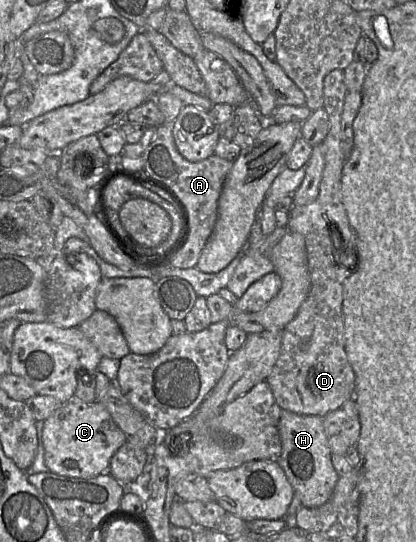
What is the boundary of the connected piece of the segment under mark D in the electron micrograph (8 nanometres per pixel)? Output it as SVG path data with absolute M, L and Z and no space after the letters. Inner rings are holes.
M335 69L331 71L329 74L326 75L324 78L324 86L323 86L323 93L324 93L324 106L323 108L326 110L329 120L330 120L330 128L328 134L324 141L322 142L322 151L324 154L325 159L325 166L323 170L322 179L319 185L319 192L316 199L309 203L308 205L304 206L293 206L291 211L289 212L289 223L288 223L288 230L297 232L301 234L305 239L305 246L306 246L306 255L307 255L307 265L308 271L310 275L310 290L307 295L307 298L300 306L296 316L292 321L290 321L282 330L282 342L281 342L281 349L280 354L275 362L270 374L266 378L266 382L269 384L270 389L273 393L273 396L282 410L288 410L300 415L315 415L324 418L329 412L334 411L336 409L342 408L344 403L354 398L355 395L355 373L354 370L348 360L348 356L345 350L345 340L344 340L344 320L343 320L343 312L342 312L342 305L343 305L343 290L344 290L344 281L346 278L350 276L353 272L353 265L352 265L352 257L351 260L346 260L345 257L345 241L346 239L346 225L350 228L350 223L348 219L348 215L346 209L343 204L343 197L342 197L342 172L343 166L345 163L345 155L343 154L342 147L340 145L340 131L341 131L341 117L343 112L344 100L345 95L347 93L347 88L344 83L344 70Z

